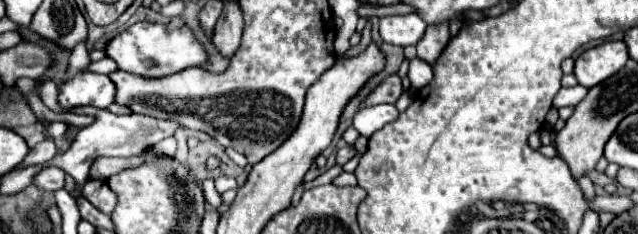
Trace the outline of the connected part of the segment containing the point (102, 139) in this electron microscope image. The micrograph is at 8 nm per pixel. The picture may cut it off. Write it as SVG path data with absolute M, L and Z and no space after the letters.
M93 106L76 107L69 110L75 114L93 115L95 122L91 126L85 126L79 130L79 134L75 136L73 144L69 146L69 150L63 156L55 156L51 162L47 162L45 166L53 164L59 166L61 170L65 170L67 174L73 176L75 180L75 190L71 192L71 196L77 200L83 194L83 184L87 182L87 172L91 162L97 156L133 156L145 148L155 146L159 140L173 136L177 130L185 130L185 126L181 126L175 120L161 120L161 118L153 118L153 116L145 116L145 114L127 114L127 116L117 116L111 114L109 110L97 110Z

